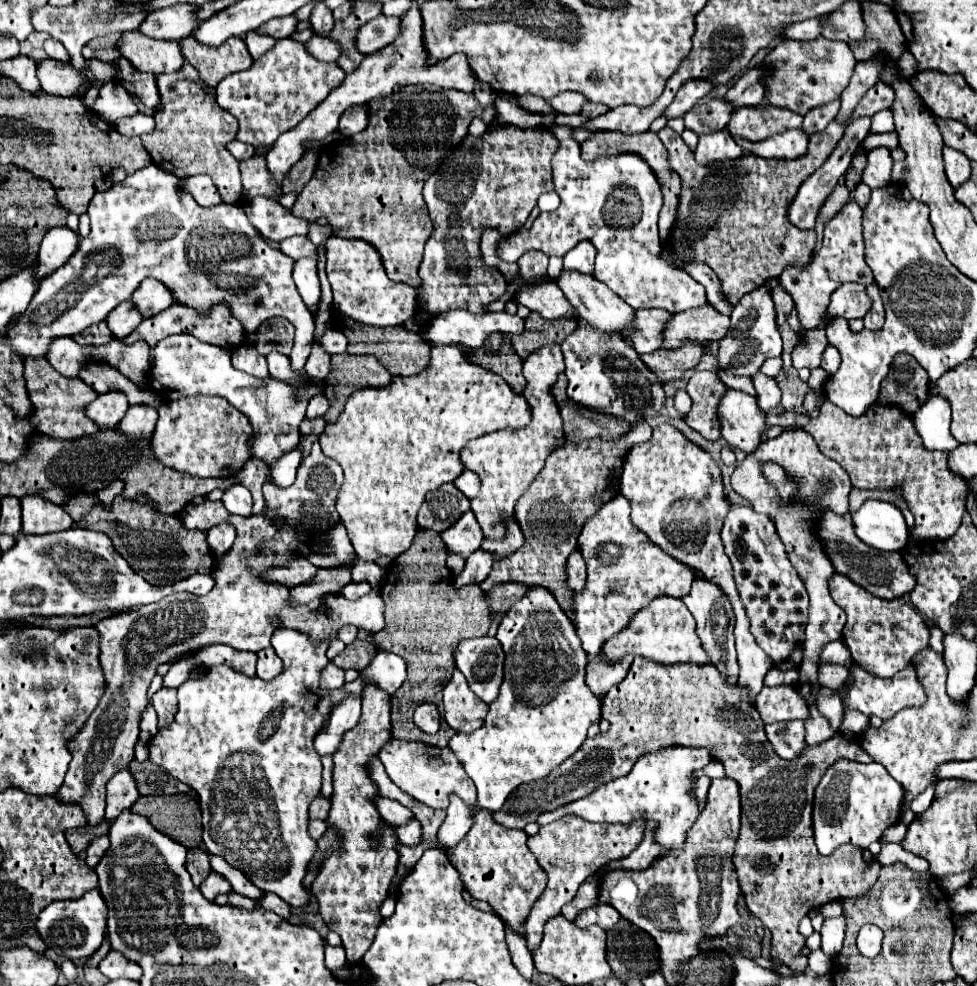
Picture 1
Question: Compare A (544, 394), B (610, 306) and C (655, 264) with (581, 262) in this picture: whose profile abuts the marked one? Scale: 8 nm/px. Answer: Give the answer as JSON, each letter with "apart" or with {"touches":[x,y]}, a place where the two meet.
{"A":"apart","B":{"touches":[578,270]},"C":{"touches":[593,247]}}

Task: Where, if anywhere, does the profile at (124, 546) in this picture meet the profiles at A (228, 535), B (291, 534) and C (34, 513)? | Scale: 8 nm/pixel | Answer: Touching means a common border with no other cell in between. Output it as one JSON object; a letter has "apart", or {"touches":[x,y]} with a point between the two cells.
{"A":{"touches":[208,545]},"B":{"touches":[188,527]},"C":{"touches":[69,515]}}

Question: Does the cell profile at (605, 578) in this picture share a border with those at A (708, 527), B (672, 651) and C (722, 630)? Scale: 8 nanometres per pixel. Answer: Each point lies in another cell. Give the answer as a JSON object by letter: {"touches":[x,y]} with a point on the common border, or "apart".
{"A":{"touches":[649,538]},"B":{"touches":[635,614]},"C":{"touches":[690,589]}}

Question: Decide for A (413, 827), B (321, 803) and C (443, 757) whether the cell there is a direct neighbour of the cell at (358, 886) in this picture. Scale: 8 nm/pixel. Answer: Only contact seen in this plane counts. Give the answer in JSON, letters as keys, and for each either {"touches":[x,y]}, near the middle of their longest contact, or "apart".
{"A":{"touches":[395,834]},"B":{"touches":[329,810]},"C":{"touches":[382,745]}}

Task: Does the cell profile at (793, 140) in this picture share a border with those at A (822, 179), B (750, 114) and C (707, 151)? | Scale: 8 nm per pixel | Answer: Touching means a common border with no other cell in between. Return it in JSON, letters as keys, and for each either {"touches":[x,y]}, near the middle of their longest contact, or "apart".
{"A":"apart","B":{"touches":[767,138]},"C":{"touches":[737,144]}}

